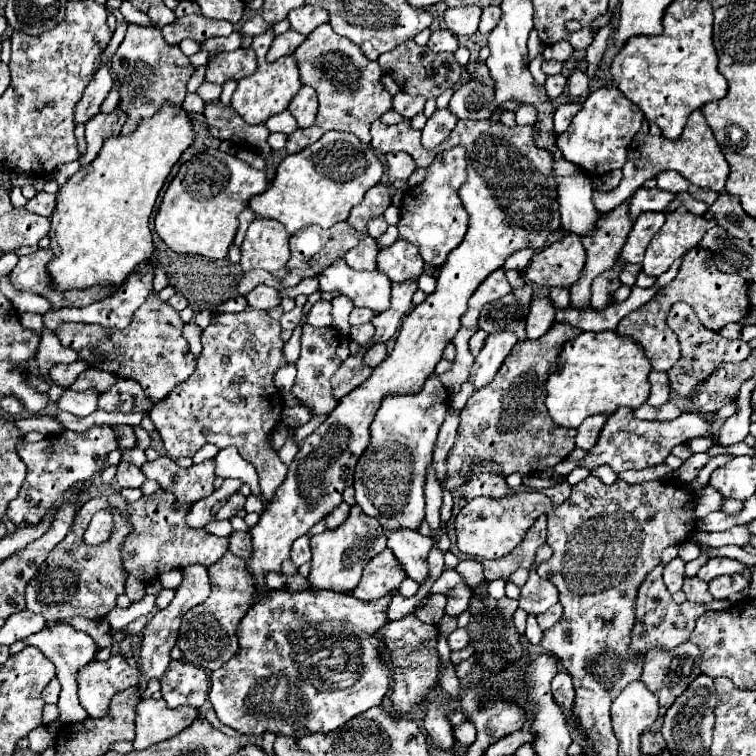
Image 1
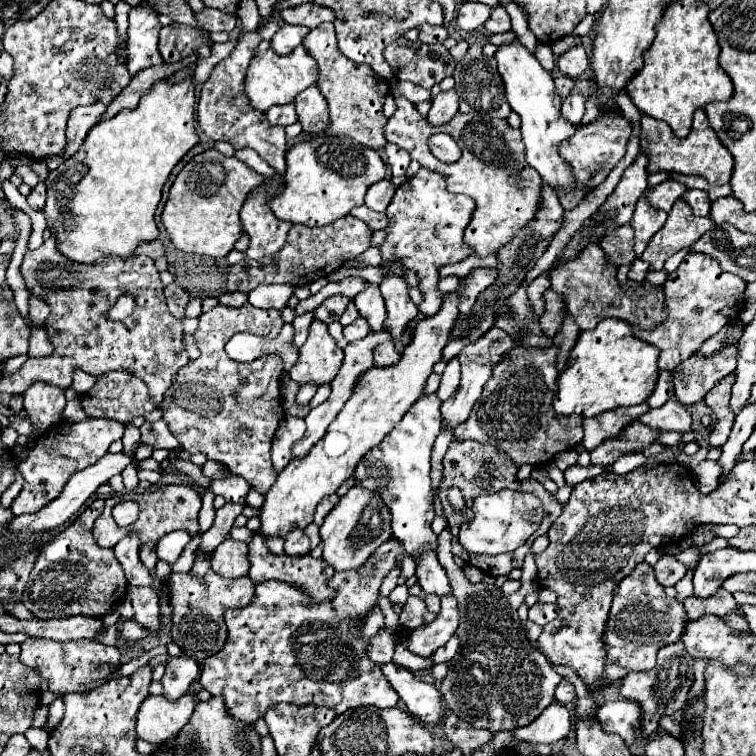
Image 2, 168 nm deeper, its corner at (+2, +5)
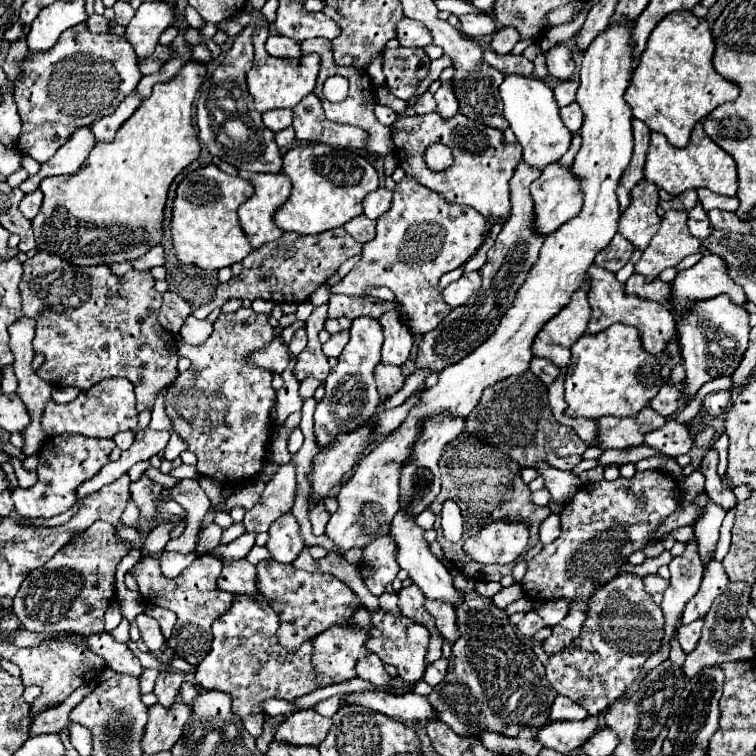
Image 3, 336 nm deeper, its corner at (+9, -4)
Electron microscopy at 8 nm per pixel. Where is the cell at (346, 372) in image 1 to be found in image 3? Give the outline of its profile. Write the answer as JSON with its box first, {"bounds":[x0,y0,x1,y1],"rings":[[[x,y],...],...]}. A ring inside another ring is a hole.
{"bounds":[243,464,295,532],"rings":[[[281,464],[275,476],[267,482],[261,500],[247,510],[243,524],[247,532],[267,532],[269,526],[293,508],[295,500],[295,464]]]}

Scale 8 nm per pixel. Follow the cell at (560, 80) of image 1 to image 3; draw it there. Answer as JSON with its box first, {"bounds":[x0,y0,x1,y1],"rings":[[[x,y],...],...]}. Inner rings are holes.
{"bounds":[553,80,577,106],"rings":[[[567,80],[567,82],[561,82],[553,88],[555,92],[555,100],[557,100],[557,106],[567,106],[571,102],[575,102],[575,92],[577,92],[577,82],[573,80]]]}

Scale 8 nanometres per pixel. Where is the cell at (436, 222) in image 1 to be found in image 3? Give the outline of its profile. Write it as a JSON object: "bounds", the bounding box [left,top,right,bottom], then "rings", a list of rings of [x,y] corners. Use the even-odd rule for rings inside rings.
{"bounds":[331,176,489,334],"rings":[[[405,176],[393,190],[391,208],[377,218],[377,236],[363,246],[361,262],[331,288],[331,294],[363,298],[367,288],[387,286],[405,310],[411,332],[427,334],[451,312],[437,290],[439,278],[463,266],[483,244],[487,232],[489,224],[477,210],[449,204],[437,192]]]}

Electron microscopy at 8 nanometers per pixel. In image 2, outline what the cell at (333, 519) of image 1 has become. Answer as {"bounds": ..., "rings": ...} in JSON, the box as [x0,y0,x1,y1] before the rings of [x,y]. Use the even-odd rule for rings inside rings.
{"bounds":[314,495,340,527],"rings":[[[328,495],[324,501],[320,501],[320,505],[316,507],[316,515],[314,515],[314,523],[320,527],[324,523],[324,517],[338,505],[340,497],[338,495]]]}

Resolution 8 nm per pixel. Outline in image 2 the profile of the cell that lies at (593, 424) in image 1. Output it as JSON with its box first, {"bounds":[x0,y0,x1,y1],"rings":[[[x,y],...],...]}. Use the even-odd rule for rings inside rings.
{"bounds":[582,403,650,451],"rings":[[[644,403],[644,405],[628,407],[628,409],[612,409],[608,413],[600,413],[596,417],[584,419],[584,441],[582,441],[582,445],[590,451],[596,449],[608,437],[616,437],[616,433],[620,433],[622,429],[626,429],[628,425],[638,421],[638,417],[642,413],[646,413],[648,407],[650,405]]]}

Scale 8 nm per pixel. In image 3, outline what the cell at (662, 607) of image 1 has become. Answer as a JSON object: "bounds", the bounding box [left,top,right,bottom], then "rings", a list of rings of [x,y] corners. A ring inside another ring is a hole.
{"bounds":[545,572,663,716],"rings":[[[623,572],[593,594],[593,602],[589,602],[589,618],[573,646],[561,654],[549,656],[549,664],[545,666],[549,682],[557,694],[583,706],[589,716],[599,716],[639,678],[645,660],[663,646],[663,636],[663,610],[655,606],[645,592],[641,576]]]}

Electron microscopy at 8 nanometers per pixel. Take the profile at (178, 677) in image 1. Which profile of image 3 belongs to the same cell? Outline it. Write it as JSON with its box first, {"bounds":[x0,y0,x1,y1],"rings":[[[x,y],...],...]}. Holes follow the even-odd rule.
{"bounds":[155,672,185,706],"rings":[[[161,672],[155,682],[155,696],[159,698],[161,706],[171,706],[177,700],[177,694],[181,690],[181,684],[185,682],[183,672]]]}

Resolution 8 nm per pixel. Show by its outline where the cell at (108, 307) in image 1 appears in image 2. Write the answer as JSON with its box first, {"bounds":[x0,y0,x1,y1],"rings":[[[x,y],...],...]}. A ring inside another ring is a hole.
{"bounds":[108,295,134,321],"rings":[[[124,295],[124,297],[120,297],[120,299],[116,301],[116,305],[108,311],[108,319],[122,321],[122,319],[126,319],[132,311],[134,311],[134,297]]]}

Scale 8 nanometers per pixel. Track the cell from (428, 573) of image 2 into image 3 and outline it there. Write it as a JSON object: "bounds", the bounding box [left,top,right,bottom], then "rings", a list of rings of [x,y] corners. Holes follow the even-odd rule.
{"bounds":[425,598,457,644],"rings":[[[425,598],[425,610],[435,618],[435,624],[437,624],[437,630],[441,632],[441,636],[453,644],[457,640],[453,606],[447,604],[447,602],[441,602],[441,600]]]}

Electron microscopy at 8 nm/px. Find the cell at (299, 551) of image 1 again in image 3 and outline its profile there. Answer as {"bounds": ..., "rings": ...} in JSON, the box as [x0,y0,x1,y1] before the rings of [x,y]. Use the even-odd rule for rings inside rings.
{"bounds":[267,512,305,564],"rings":[[[291,512],[277,518],[277,522],[273,522],[273,526],[269,528],[267,550],[271,552],[273,560],[289,564],[297,558],[297,554],[301,552],[303,546],[305,544],[299,534],[299,524]]]}

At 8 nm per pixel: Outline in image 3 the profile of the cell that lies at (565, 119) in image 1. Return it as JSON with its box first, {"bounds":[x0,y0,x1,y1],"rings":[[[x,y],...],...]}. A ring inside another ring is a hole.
{"bounds":[559,102,583,132],"rings":[[[573,102],[573,104],[569,104],[569,106],[565,106],[565,108],[561,108],[561,110],[559,110],[559,114],[561,114],[563,124],[565,124],[571,132],[577,132],[577,130],[581,128],[583,114],[581,114],[581,108],[579,108],[575,102]]]}

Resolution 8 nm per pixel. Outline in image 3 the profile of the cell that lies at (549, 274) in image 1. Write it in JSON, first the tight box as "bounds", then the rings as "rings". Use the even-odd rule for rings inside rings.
{"bounds":[585,264,677,358],"rings":[[[597,264],[589,266],[589,270],[585,274],[585,284],[589,284],[587,300],[589,300],[589,306],[591,306],[591,318],[589,318],[589,324],[587,324],[589,334],[603,332],[607,326],[615,324],[615,322],[629,324],[629,326],[635,326],[639,330],[643,348],[649,354],[663,358],[665,342],[669,342],[669,338],[673,338],[673,334],[677,334],[673,314],[663,304],[639,298],[639,296],[627,296],[623,284],[615,278],[615,274],[597,266]]]}

